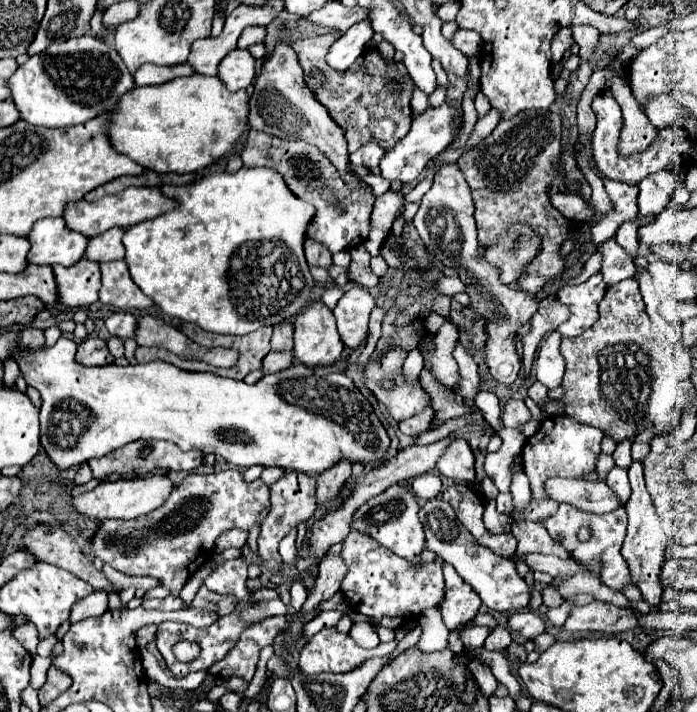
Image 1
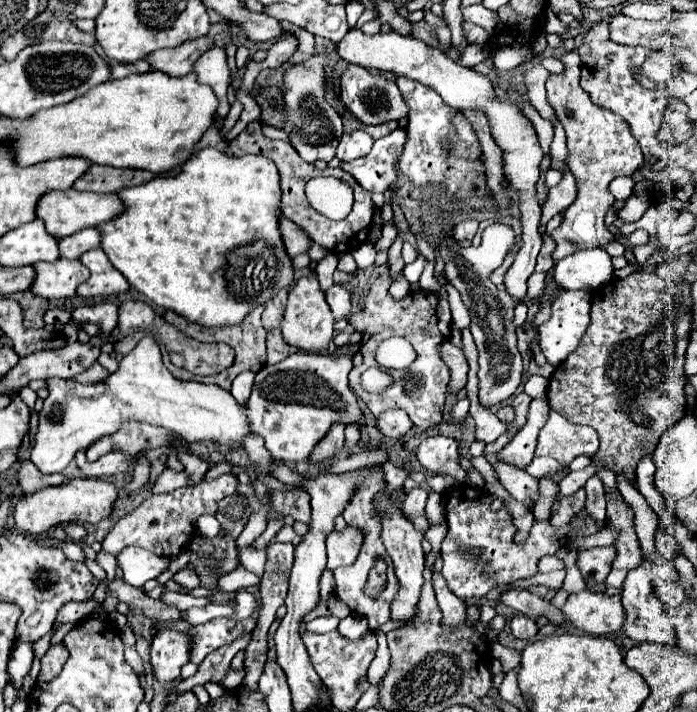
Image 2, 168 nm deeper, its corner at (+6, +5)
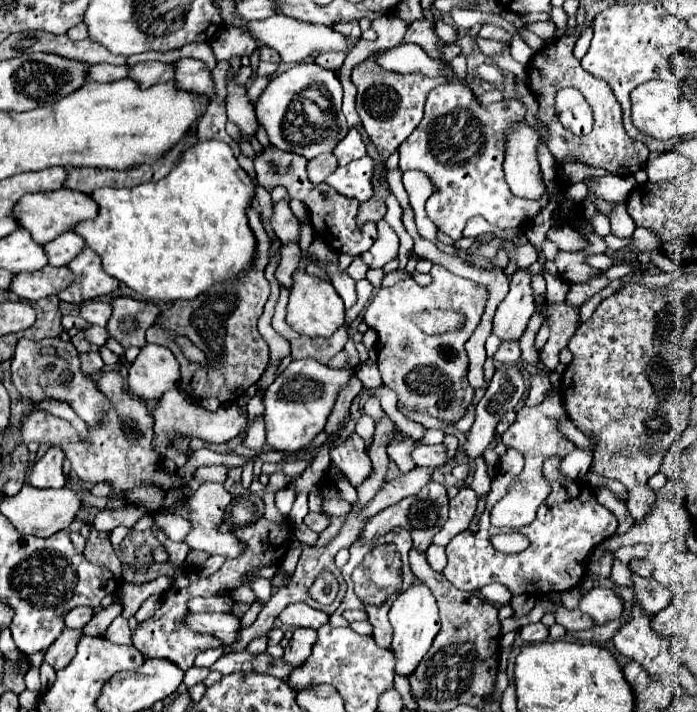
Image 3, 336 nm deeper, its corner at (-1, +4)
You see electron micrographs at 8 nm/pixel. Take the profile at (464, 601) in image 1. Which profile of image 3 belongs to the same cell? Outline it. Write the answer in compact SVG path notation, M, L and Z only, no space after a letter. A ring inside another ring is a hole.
M509 448L501 456L501 466L505 468L493 480L485 510L481 512L479 522L477 522L477 532L471 532L467 528L455 534L455 538L447 544L449 564L445 566L443 574L453 586L457 586L459 590L475 592L491 582L499 582L507 586L513 594L547 596L553 592L533 592L533 590L561 590L563 592L563 590L577 586L583 580L585 568L587 568L587 556L591 548L611 538L617 532L617 518L595 500L595 494L591 492L587 482L565 478L557 470L557 464L559 464L559 458L549 458L543 464L543 476L547 476L551 494L539 506L535 520L529 526L519 528L519 532L531 540L531 550L523 550L521 554L507 556L507 554L497 552L491 544L491 536L503 532L503 528L497 528L489 522L489 512L507 494L509 486L513 484L513 478L519 480L523 472L523 454L515 448Z

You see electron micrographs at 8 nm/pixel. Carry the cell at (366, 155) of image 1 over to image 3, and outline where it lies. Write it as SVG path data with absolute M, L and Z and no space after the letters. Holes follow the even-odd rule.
M351 128L349 134L343 138L343 142L339 142L339 146L335 148L333 154L335 154L339 166L345 166L351 160L363 158L367 154L367 150L365 150L365 142L363 142L359 130L357 128Z

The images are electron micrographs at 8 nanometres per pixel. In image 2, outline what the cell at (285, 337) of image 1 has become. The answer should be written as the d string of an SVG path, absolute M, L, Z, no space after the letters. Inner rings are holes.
M280 289L280 293L276 297L272 297L272 301L268 301L268 305L262 313L264 329L280 327L280 319L282 319L284 307L286 307L286 295L288 295L288 289Z

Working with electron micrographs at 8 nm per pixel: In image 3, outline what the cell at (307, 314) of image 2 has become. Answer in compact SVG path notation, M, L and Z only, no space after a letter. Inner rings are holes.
M297 270L295 278L293 278L293 290L289 294L289 304L287 304L287 324L303 336L309 338L329 338L335 330L339 330L345 324L345 308L343 308L343 300L339 298L339 294L335 292L335 288L327 282L321 280L317 276L311 276L307 272Z

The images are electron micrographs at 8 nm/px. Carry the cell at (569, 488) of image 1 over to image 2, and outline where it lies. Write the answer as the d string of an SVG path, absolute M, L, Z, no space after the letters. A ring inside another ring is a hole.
M496 463L492 465L500 485L520 503L530 507L538 499L538 479L530 477L526 471L506 465L506 463Z

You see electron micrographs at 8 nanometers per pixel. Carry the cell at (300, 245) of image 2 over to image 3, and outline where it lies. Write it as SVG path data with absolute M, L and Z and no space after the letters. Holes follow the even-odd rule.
M279 200L279 202L273 204L271 224L273 224L273 230L279 236L281 244L299 244L301 222L291 212L287 200Z

